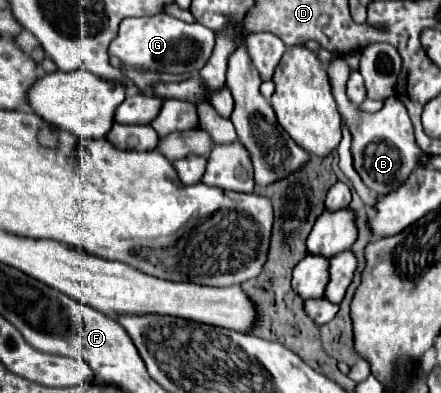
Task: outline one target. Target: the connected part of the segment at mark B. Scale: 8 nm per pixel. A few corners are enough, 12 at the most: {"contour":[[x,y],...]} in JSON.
{"contour":[[331,59],[327,77],[353,135],[361,181],[397,189],[425,155],[405,105],[385,99],[375,115],[345,95],[351,67]]}

